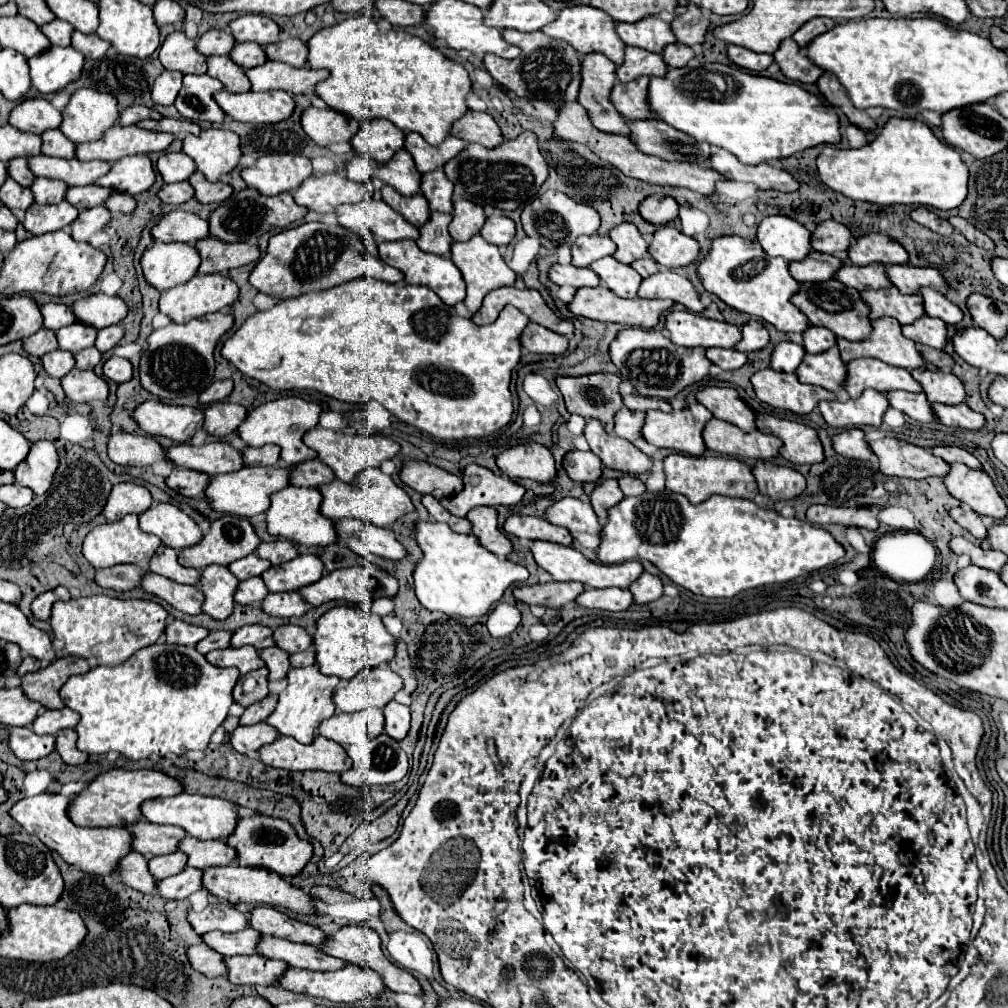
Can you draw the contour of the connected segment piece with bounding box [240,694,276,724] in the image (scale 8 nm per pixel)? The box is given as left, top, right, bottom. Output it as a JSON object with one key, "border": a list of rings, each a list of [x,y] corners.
{"border":[[[268,694],[266,698],[250,704],[244,714],[240,716],[240,724],[256,724],[256,722],[262,722],[268,718],[268,714],[274,710],[276,706],[276,696],[274,694]]]}

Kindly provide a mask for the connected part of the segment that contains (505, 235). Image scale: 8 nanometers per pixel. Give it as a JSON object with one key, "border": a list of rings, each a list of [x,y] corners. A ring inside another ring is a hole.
{"border":[[[488,216],[480,234],[490,244],[508,246],[516,236],[516,224],[506,216]]]}

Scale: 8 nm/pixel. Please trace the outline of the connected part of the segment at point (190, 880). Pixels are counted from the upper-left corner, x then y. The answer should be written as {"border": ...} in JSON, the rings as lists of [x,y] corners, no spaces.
{"border":[[[184,868],[180,872],[180,876],[172,876],[172,878],[164,878],[158,884],[158,892],[168,898],[168,900],[184,900],[188,898],[192,892],[196,890],[202,890],[202,870],[198,868]]]}

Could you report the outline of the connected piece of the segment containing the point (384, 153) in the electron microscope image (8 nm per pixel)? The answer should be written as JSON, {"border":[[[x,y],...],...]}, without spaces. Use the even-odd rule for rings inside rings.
{"border":[[[372,120],[350,142],[362,156],[388,162],[388,158],[404,148],[404,132],[388,120]]]}

